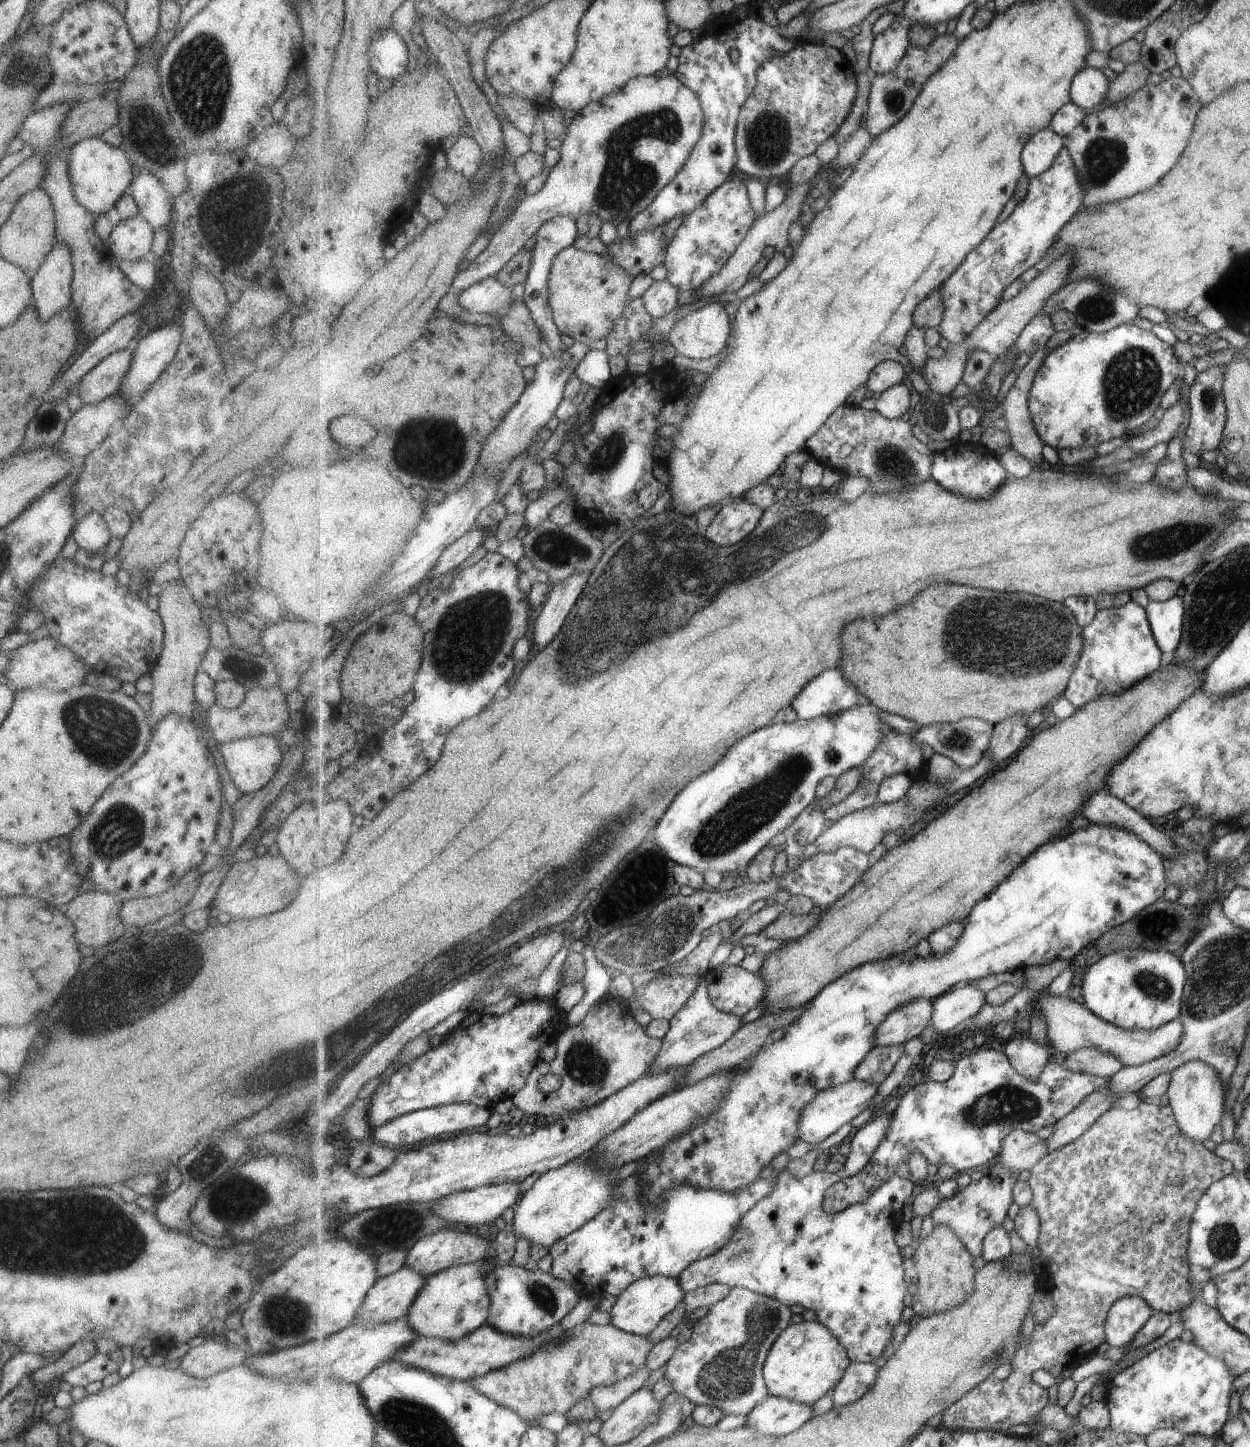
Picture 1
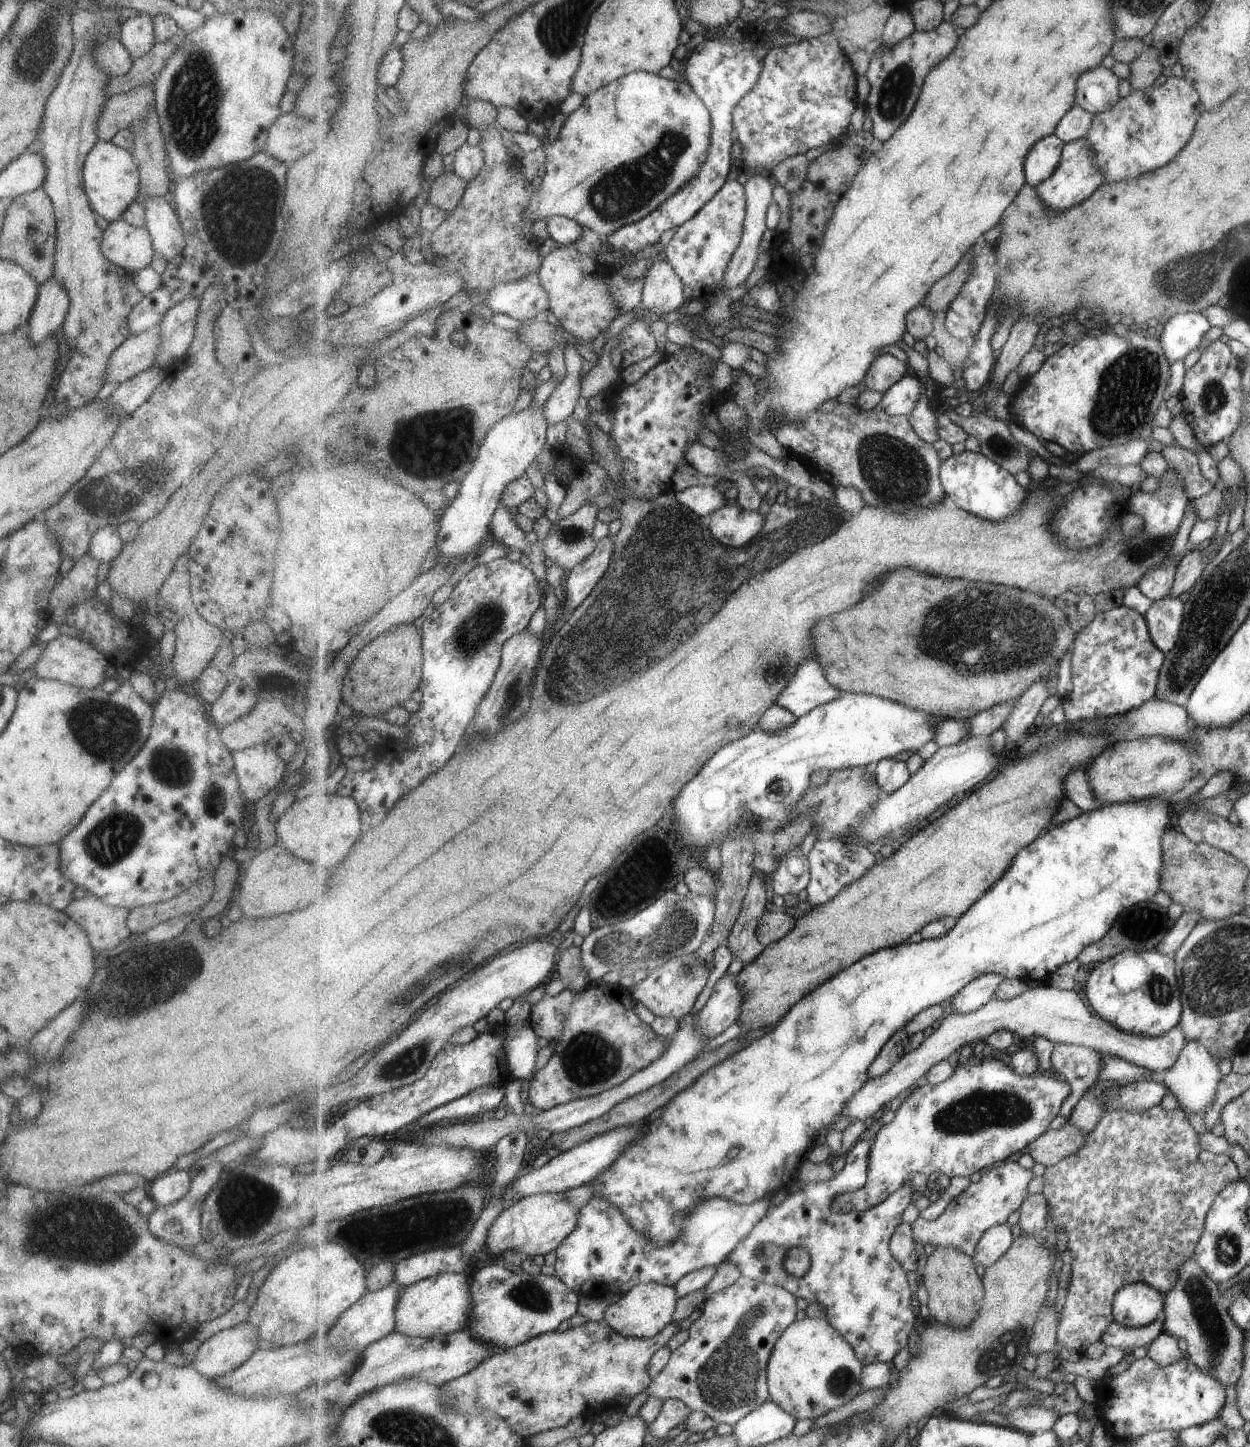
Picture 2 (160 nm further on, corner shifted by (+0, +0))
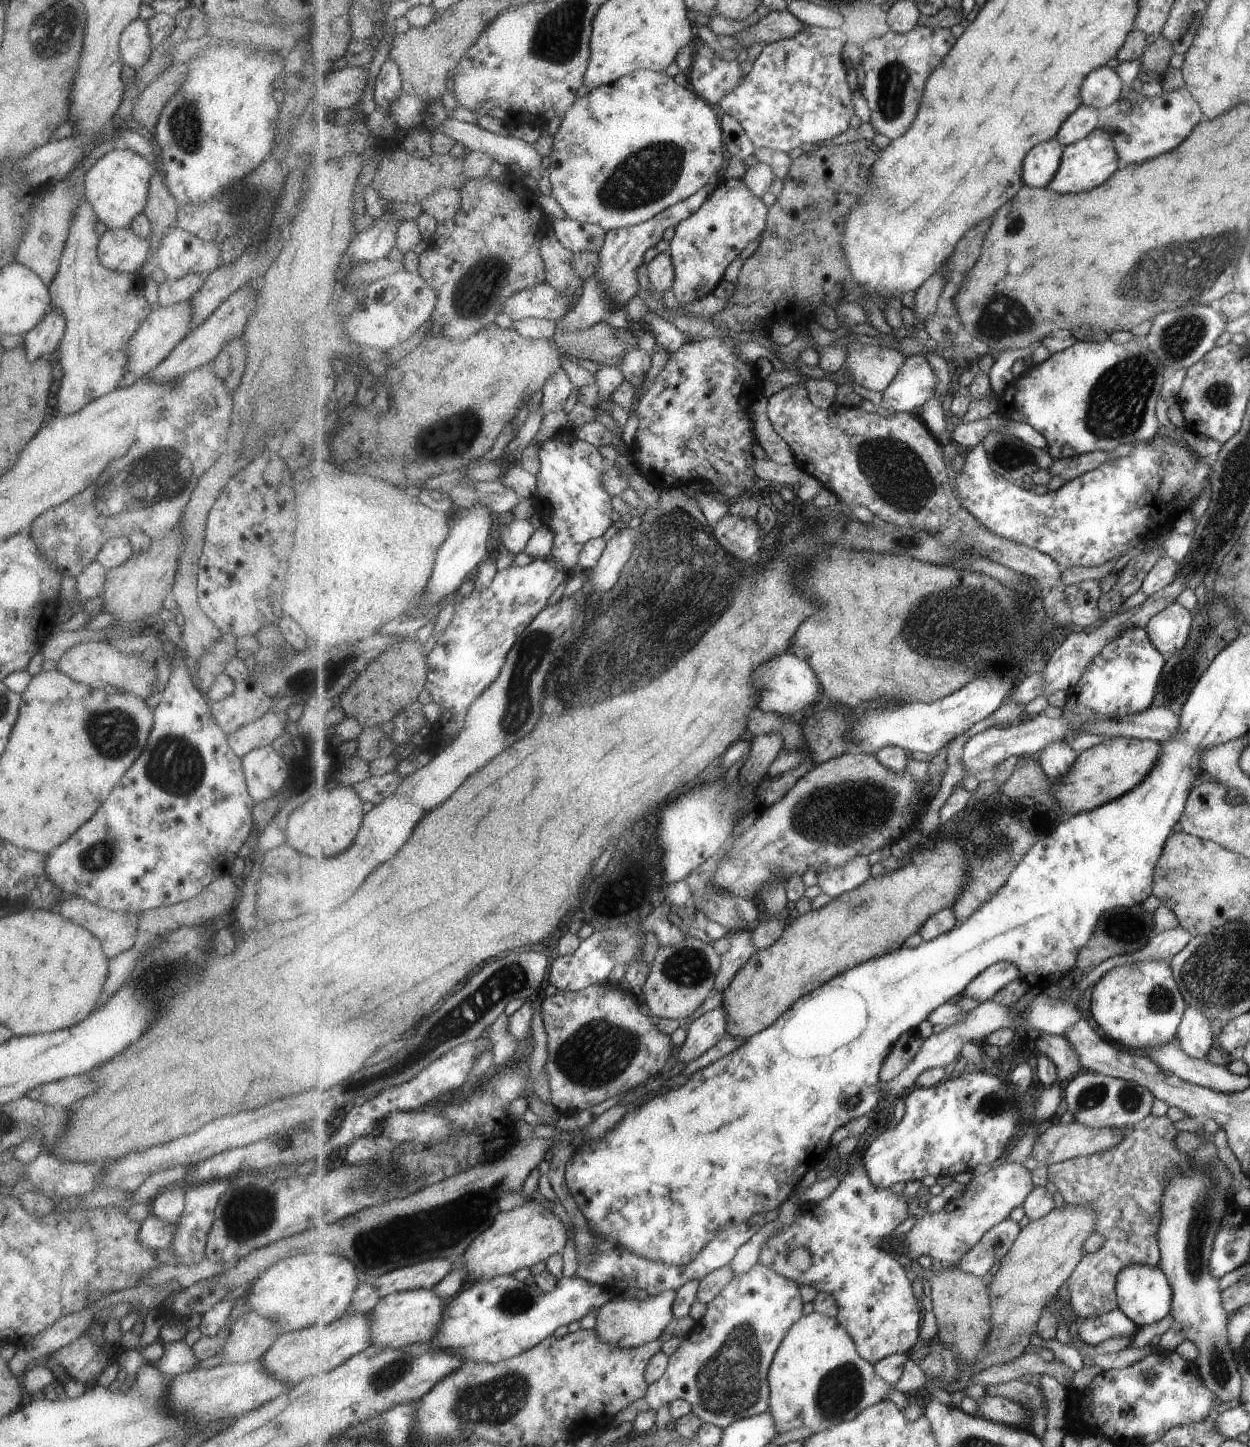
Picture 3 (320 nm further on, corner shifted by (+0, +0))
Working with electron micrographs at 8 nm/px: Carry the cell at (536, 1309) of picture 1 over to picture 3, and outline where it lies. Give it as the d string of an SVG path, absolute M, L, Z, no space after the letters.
M503 1275L464 1287L446 1306L442 1327L429 1342L437 1348L455 1350L467 1361L500 1362L535 1348L542 1340L553 1337L561 1326L585 1318L616 1297L583 1277L562 1277L555 1290L546 1293L534 1280L520 1282L513 1275Z

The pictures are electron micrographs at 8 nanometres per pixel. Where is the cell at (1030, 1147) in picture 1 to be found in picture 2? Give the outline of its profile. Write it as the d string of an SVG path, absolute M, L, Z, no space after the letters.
M1067 1120L1063 1128L1046 1131L1026 1147L1035 1163L1049 1167L1077 1152L1085 1140L1087 1134L1083 1134L1075 1124Z

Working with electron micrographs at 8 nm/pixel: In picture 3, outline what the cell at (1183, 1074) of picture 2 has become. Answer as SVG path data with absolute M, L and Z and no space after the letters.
M1186 1008L1178 1026L1177 1041L1179 1049L1189 1058L1203 1059L1210 1050L1212 1032L1210 1022L1203 1012Z

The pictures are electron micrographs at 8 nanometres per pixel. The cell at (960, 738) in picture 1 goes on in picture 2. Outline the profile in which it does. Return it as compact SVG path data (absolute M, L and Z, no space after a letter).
M1011 700L1007 704L997 704L989 710L985 710L975 717L969 719L968 731L962 740L979 738L979 736L992 736L993 732L999 730L1005 724L1005 720L1011 716L1013 708L1017 706L1018 700Z

